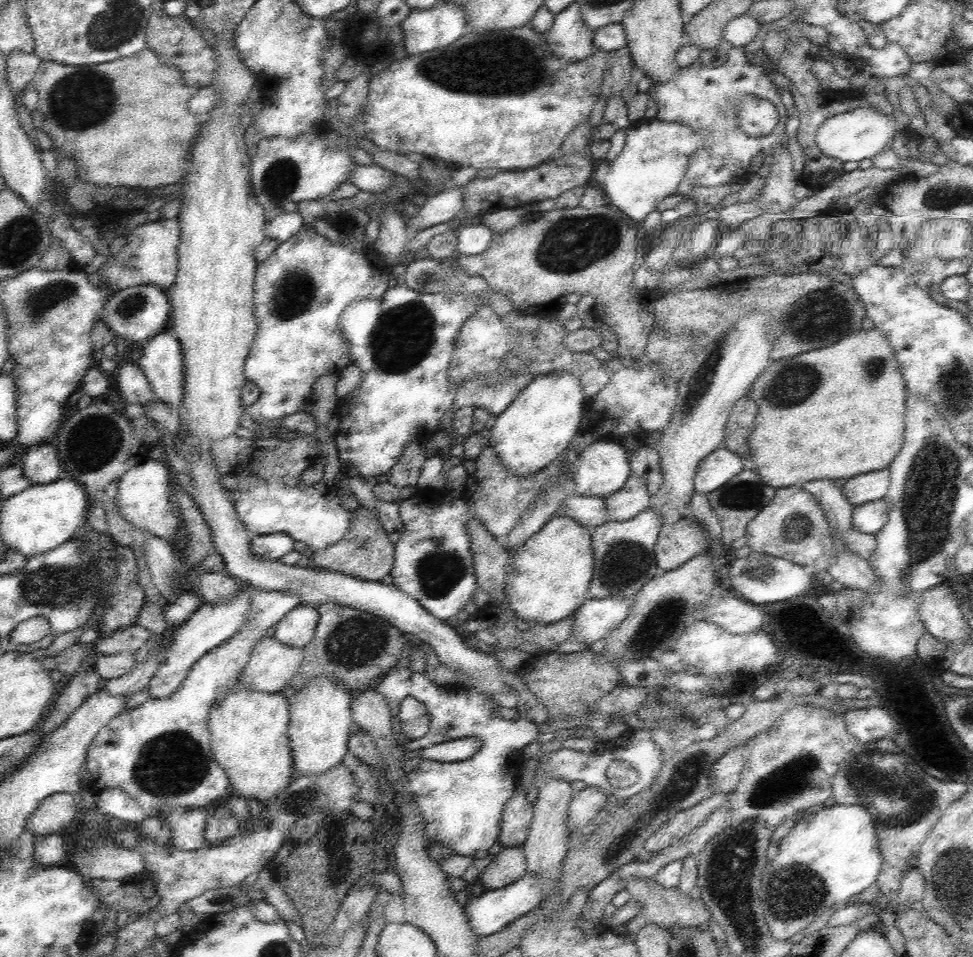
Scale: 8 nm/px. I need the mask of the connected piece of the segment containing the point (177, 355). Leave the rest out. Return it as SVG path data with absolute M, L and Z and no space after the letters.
M169 327L147 340L144 345L144 353L137 363L139 368L144 371L155 399L175 409L184 401L184 388L186 388L184 357L184 349L182 349L176 333Z

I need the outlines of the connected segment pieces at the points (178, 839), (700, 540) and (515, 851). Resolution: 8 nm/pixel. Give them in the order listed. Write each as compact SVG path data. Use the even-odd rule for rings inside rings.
M179 808L172 811L164 820L172 831L172 845L184 851L205 847L207 814L204 808Z
M692 517L672 524L663 523L655 544L658 568L673 571L694 556L706 552L709 540L701 525Z
M523 846L503 847L481 873L480 880L484 888L497 890L515 883L526 874L527 865Z

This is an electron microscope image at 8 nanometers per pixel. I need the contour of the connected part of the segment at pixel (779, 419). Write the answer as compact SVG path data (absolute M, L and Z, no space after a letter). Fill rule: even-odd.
M862 328L858 332L836 342L836 344L820 348L820 350L814 350L814 352L804 352L804 354L788 358L788 360L770 361L768 367L761 372L750 390L752 398L758 404L758 415L756 416L752 433L748 438L749 466L756 470L756 473L759 474L765 484L770 484L776 490L786 488L786 486L794 486L794 484L802 484L802 482L822 481L822 478L832 482L836 478L852 478L867 472L889 468L902 448L906 433L904 404L906 404L908 393L902 378L898 362L892 352L890 343L888 343L888 339L886 339L886 335L876 328Z

